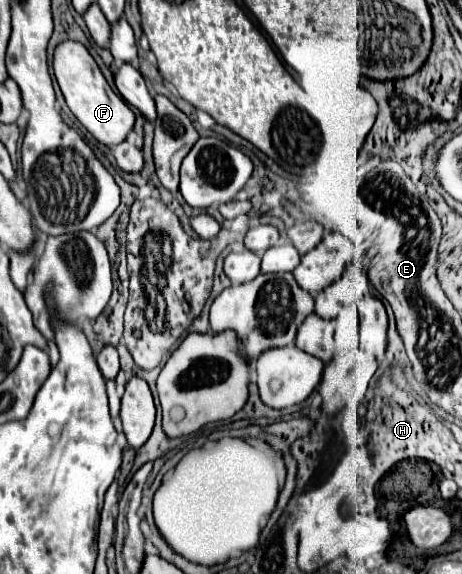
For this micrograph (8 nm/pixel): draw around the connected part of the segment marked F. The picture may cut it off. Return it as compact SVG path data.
M63 40L53 52L53 70L69 110L87 128L87 132L91 132L99 142L109 148L117 142L123 142L127 132L135 124L135 114L131 112L129 104L107 84L89 50L81 42Z

